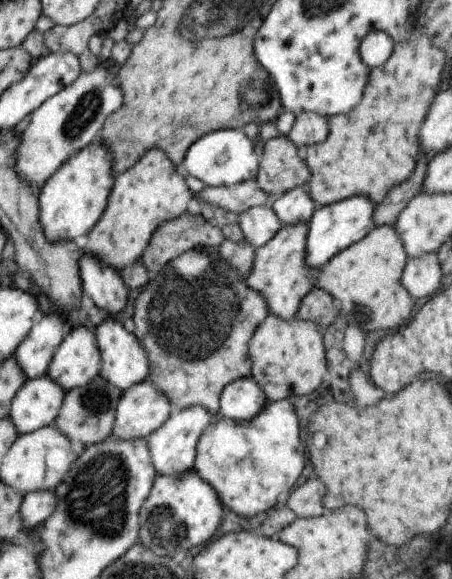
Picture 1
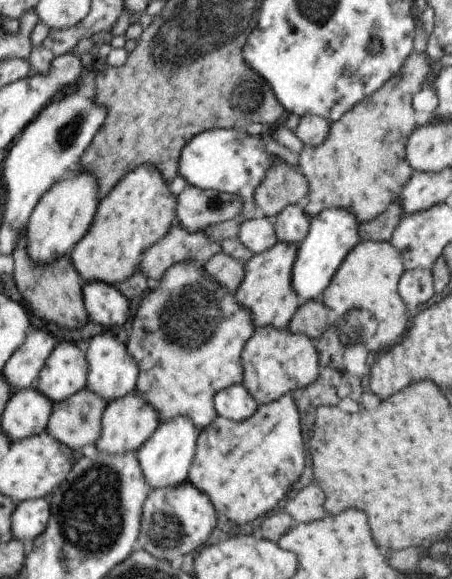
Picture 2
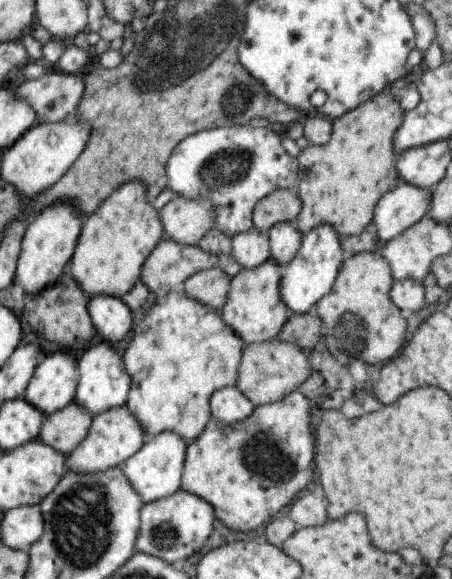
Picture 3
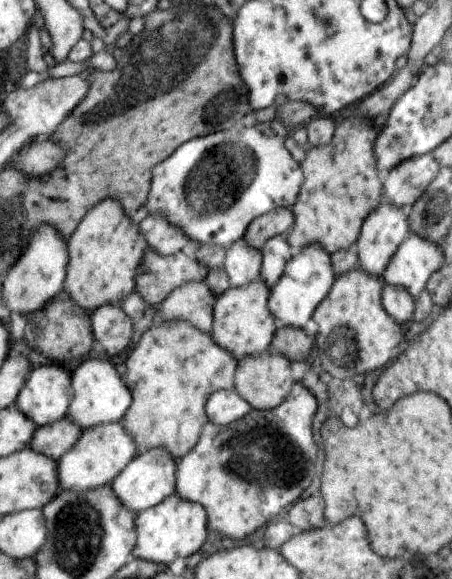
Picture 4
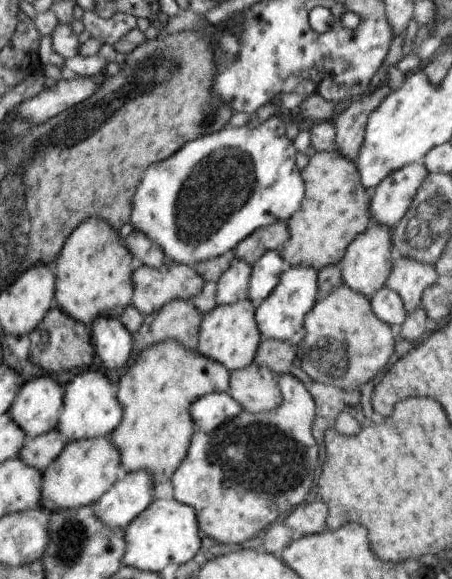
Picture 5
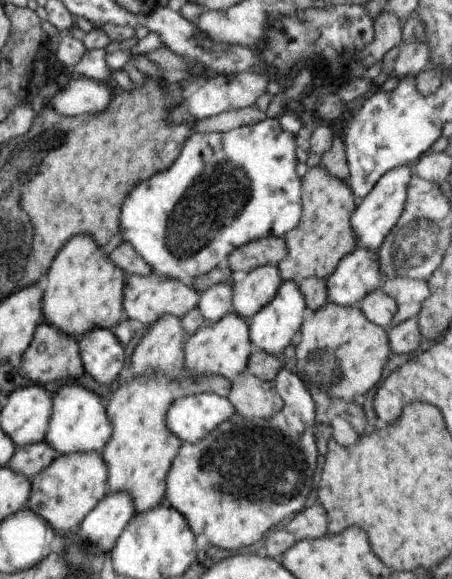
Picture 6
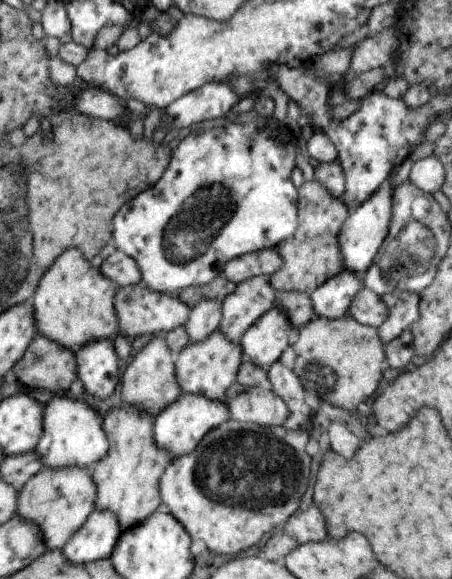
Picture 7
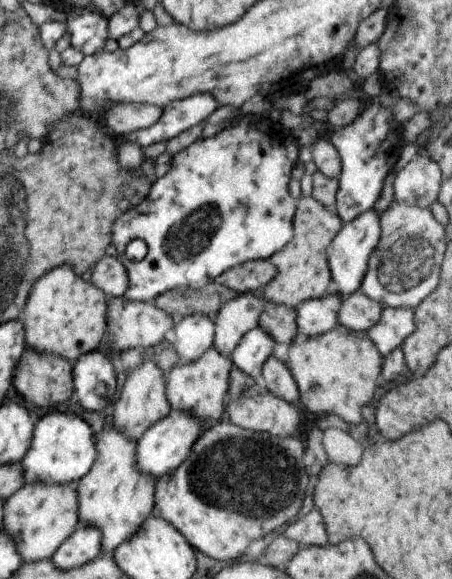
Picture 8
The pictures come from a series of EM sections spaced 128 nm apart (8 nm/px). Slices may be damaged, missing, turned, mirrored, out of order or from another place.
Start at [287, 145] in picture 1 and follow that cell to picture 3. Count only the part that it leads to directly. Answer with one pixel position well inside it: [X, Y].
[282, 207]

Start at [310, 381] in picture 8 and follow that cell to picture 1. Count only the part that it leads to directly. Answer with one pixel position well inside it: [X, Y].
[367, 277]

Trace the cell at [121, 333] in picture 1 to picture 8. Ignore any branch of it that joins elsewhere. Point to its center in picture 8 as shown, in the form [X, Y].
[63, 450]

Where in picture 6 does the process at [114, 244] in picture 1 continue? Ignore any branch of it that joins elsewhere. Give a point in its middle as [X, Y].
[85, 292]

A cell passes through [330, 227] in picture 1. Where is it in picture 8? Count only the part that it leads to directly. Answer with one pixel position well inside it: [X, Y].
[256, 346]

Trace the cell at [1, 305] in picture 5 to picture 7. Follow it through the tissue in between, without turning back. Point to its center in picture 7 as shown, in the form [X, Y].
[3, 342]

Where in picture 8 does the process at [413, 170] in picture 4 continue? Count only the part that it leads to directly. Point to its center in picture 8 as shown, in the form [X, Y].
[349, 255]

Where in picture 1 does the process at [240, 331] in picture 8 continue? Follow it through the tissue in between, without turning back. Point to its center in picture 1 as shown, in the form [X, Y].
[295, 206]

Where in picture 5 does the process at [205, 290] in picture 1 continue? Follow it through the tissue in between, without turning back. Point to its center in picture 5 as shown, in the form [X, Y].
[157, 393]

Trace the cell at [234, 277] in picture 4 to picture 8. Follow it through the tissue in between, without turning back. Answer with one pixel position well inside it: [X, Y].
[194, 335]

